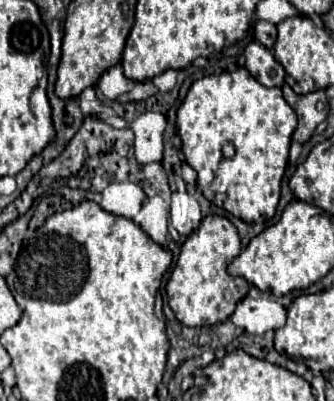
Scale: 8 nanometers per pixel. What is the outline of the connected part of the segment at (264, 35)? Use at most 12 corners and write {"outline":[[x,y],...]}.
{"outline":[[264,20],[254,24],[254,36],[266,48],[274,46],[276,26]]}

